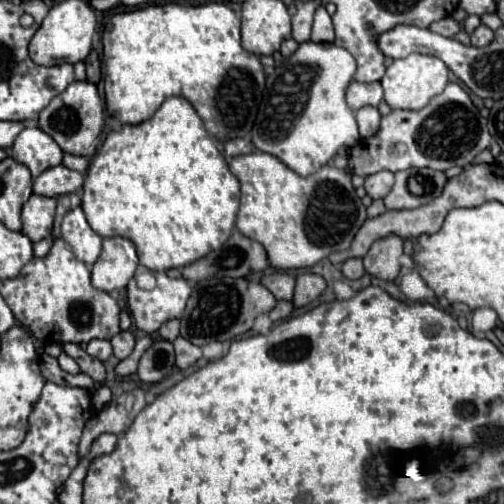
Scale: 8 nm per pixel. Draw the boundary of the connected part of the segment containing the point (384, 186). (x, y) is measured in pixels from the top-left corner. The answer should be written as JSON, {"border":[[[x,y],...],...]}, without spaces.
{"border":[[[379,171],[379,173],[365,177],[365,189],[371,199],[383,199],[391,191],[393,183],[395,183],[395,179],[393,179],[391,171]]]}

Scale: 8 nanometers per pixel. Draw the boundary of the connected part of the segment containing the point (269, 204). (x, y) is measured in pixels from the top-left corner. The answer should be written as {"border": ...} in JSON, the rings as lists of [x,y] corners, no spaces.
{"border":[[[261,151],[233,157],[229,169],[241,181],[241,207],[237,213],[237,229],[245,237],[259,241],[265,247],[269,263],[275,269],[287,271],[313,267],[321,259],[329,257],[333,251],[345,251],[367,219],[365,205],[355,195],[355,187],[351,185],[351,173],[345,169],[325,165],[309,177],[301,177],[295,171],[291,171],[285,163],[281,163],[277,157]]]}

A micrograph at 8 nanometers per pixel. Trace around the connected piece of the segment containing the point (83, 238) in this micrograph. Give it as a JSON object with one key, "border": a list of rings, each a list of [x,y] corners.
{"border":[[[81,207],[71,209],[61,223],[61,237],[69,243],[75,257],[85,265],[93,265],[101,253],[101,237],[89,227]]]}

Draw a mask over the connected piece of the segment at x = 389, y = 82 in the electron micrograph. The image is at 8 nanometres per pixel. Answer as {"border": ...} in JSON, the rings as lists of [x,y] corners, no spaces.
{"border":[[[411,53],[403,59],[395,59],[387,67],[385,77],[381,79],[381,85],[385,89],[385,101],[391,109],[421,109],[423,105],[427,105],[431,97],[439,95],[447,83],[449,83],[447,65],[437,57],[421,53]]]}

